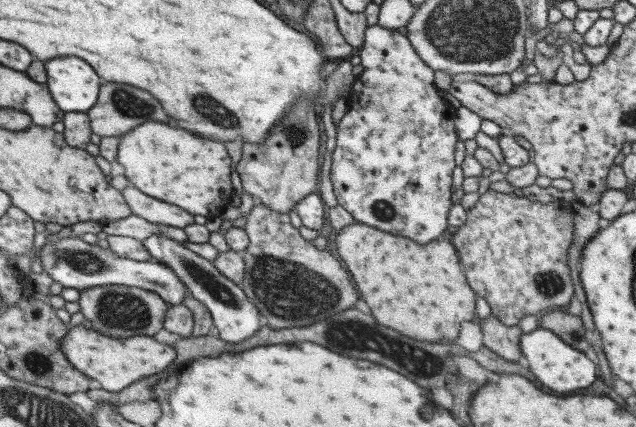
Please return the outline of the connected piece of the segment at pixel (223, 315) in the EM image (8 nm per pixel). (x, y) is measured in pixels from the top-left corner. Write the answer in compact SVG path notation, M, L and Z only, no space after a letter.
M151 234L140 242L150 253L152 260L168 266L170 272L188 290L188 295L199 300L209 310L212 324L218 330L220 340L242 342L260 329L260 313L256 307L244 296L244 292L236 286L236 283L232 283L228 278L219 274L210 261L198 257L184 244L173 241L162 234L160 236Z

